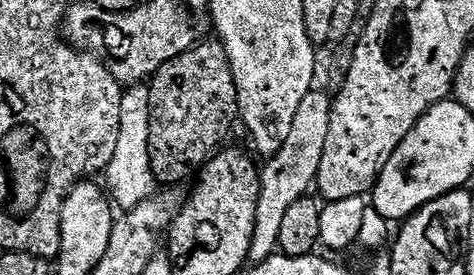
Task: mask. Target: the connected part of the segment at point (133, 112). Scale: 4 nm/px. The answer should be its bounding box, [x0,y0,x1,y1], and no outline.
[105,85,157,209]

